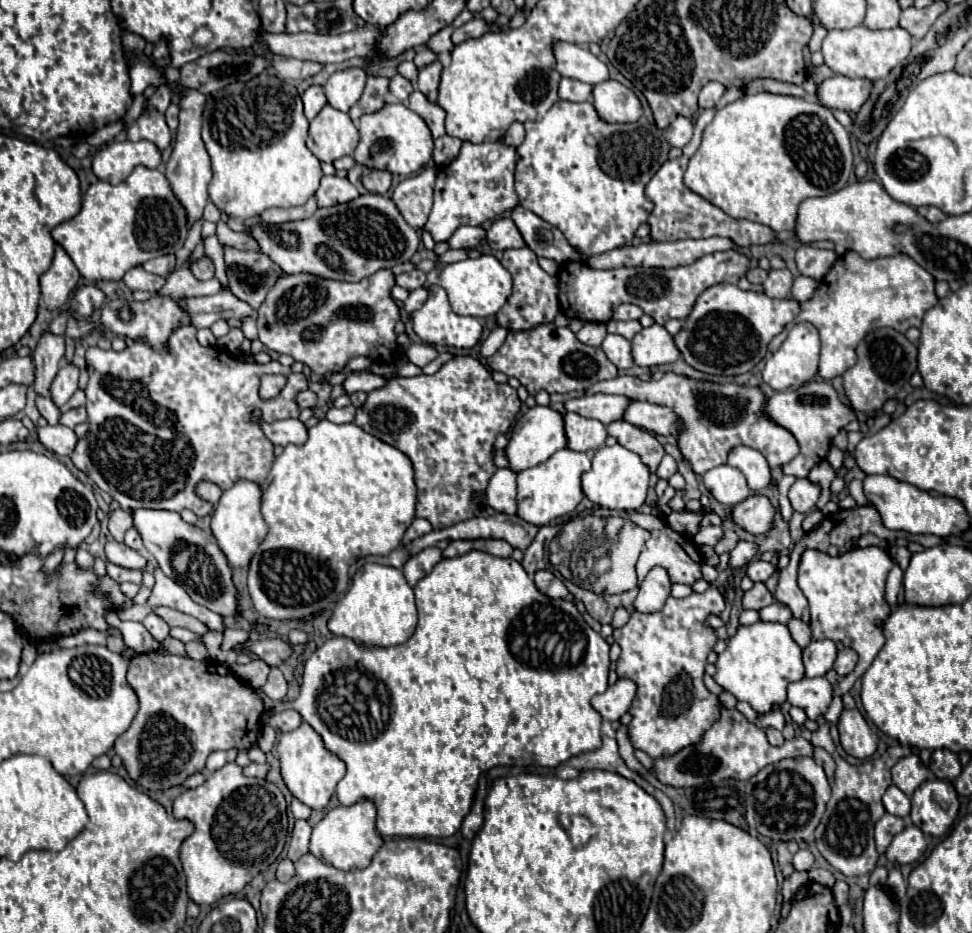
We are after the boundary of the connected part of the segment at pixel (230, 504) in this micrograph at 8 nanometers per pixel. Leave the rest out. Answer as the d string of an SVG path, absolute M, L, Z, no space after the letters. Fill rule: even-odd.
M241 480L223 492L223 496L221 496L221 500L213 512L211 530L213 530L213 536L217 538L217 544L219 544L221 552L225 554L231 568L249 566L259 544L267 536L267 524L261 518L259 508L261 508L261 488L255 482Z

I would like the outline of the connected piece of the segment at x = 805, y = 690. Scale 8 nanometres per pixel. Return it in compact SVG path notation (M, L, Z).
M801 678L789 684L789 702L807 712L811 720L825 714L833 698L833 688L827 678Z

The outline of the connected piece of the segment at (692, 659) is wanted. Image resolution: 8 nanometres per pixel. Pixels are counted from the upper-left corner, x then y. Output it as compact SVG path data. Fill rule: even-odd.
M709 586L709 590L703 594L693 592L691 596L679 598L679 600L669 596L661 612L655 612L655 614L633 612L629 622L623 628L613 630L613 638L621 646L621 656L617 660L617 676L629 678L637 684L637 696L629 708L631 722L627 726L633 748L643 750L651 758L667 758L685 746L699 744L707 728L711 728L717 722L721 712L721 702L703 684L707 654L715 646L717 634L715 630L707 628L703 620L709 614L721 614L723 608L725 608L725 600L721 592L715 586Z

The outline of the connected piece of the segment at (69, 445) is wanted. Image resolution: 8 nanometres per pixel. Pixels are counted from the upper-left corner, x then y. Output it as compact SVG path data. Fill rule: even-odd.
M47 424L45 428L39 428L39 440L47 450L51 450L57 456L69 456L77 446L75 432L61 424L57 426Z

